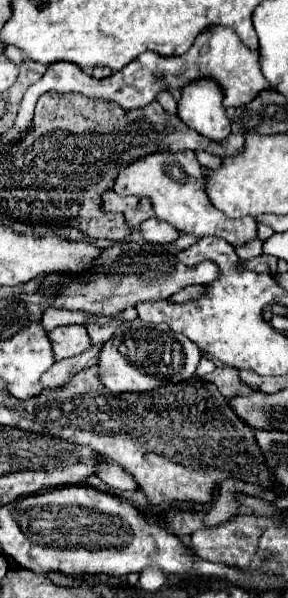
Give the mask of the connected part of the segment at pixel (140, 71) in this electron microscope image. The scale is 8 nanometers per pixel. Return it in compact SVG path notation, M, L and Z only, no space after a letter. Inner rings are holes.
M210 27L208 31L198 35L196 43L190 47L188 53L176 55L176 57L160 57L160 55L156 57L156 53L146 51L106 79L94 79L94 77L86 75L78 65L72 65L68 61L58 61L56 65L48 67L46 75L26 91L24 99L20 101L16 121L22 121L22 127L28 127L32 123L34 105L36 105L38 97L48 91L80 93L90 99L114 101L122 109L138 109L138 107L148 105L150 101L154 101L160 91L170 91L174 97L180 97L182 87L188 81L194 81L196 77L214 77L222 85L226 107L240 107L240 105L252 101L252 97L256 97L256 93L262 93L264 89L272 89L260 69L260 51L248 49L240 41L236 31L232 31L230 27Z

